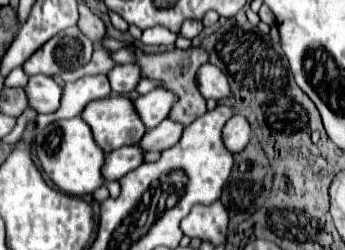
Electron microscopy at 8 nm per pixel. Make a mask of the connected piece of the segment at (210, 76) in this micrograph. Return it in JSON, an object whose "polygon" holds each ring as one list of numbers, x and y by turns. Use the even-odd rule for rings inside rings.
{"polygon":[[204,63,198,71,198,89,204,99,228,99,230,97,230,83,228,77,212,63]]}

